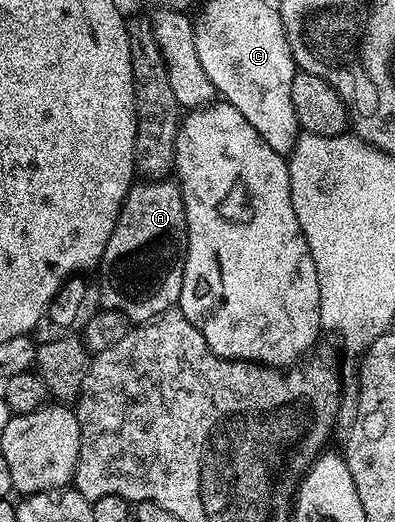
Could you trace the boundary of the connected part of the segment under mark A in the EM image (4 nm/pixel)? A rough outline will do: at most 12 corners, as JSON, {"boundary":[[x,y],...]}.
{"boundary":[[176,179],[134,183],[96,269],[102,309],[180,301],[189,249]]}

